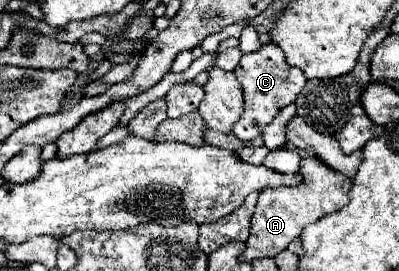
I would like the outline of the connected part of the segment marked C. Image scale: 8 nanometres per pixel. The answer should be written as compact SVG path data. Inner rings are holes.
M275 43L261 45L253 53L243 53L243 57L233 73L243 87L243 99L245 99L245 111L239 119L239 123L235 123L235 131L233 131L233 135L239 137L241 141L251 141L251 139L259 137L263 127L269 125L283 107L291 105L307 83L307 77L303 75L303 71L289 65L285 61L283 51Z

